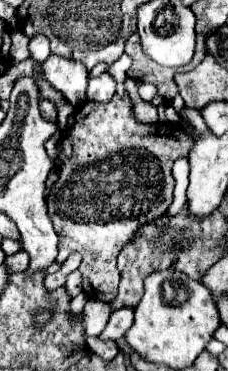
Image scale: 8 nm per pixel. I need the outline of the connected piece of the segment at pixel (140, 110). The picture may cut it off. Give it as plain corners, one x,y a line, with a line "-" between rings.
127,79
125,81
125,89
130,90
129,95
133,102
133,113
135,113
137,121
141,121
141,123
157,123
157,107
153,107
151,103
147,103
147,101
140,98
138,81

